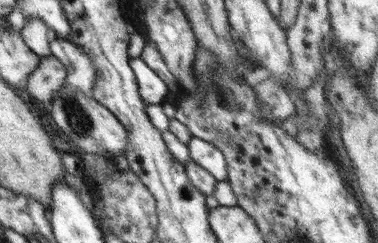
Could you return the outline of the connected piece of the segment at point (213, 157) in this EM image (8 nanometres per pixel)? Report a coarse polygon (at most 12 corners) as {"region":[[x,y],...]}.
{"region":[[192,137],[192,161],[217,181],[227,179],[224,154],[214,144]]}

